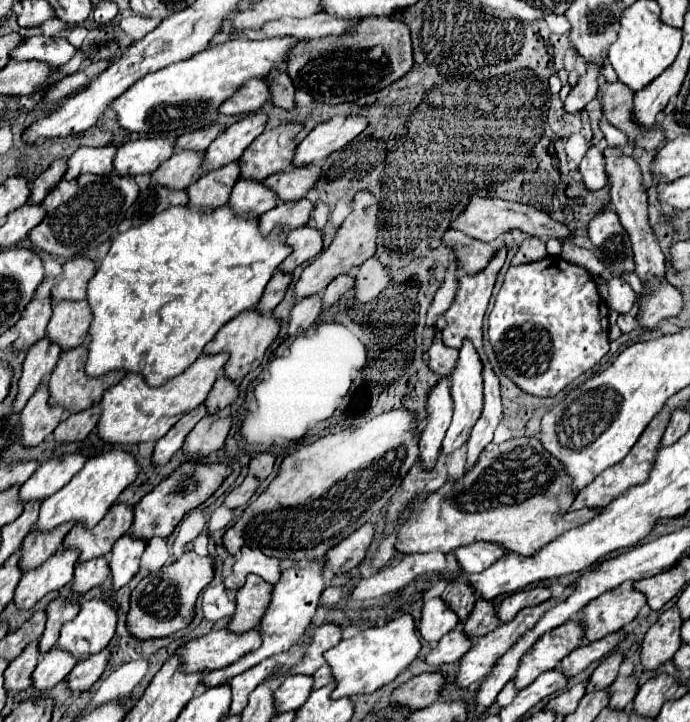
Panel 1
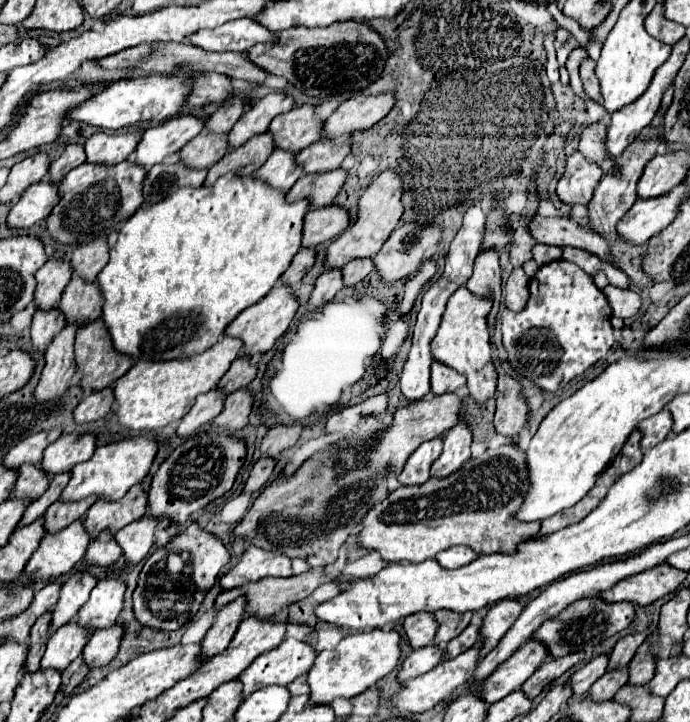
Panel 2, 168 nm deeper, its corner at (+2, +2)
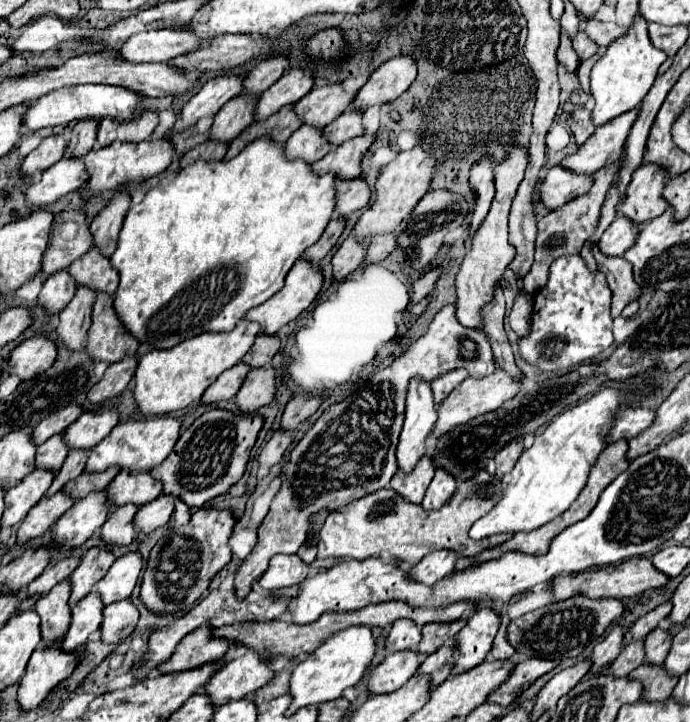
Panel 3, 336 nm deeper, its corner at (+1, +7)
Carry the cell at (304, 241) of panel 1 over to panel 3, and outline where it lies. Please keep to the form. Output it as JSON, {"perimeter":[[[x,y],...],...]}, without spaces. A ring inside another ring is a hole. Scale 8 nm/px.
{"perimeter":[[[339,179],[337,181],[337,207],[335,213],[349,217],[351,213],[363,209],[371,199],[371,189],[365,179]]]}

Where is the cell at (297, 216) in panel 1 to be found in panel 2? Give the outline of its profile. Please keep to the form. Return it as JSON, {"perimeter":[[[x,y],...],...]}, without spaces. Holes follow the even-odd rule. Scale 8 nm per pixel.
{"perimeter":[[[338,168],[326,174],[310,174],[298,178],[298,182],[286,192],[286,202],[308,200],[312,208],[330,206],[338,190],[342,188],[346,178],[346,170]]]}

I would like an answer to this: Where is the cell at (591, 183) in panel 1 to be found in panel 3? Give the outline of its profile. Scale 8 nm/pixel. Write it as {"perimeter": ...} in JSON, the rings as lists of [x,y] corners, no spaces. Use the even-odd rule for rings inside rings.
{"perimeter":[[[557,165],[547,171],[547,177],[539,187],[539,199],[549,211],[553,211],[563,207],[571,199],[587,193],[589,189],[591,189],[591,175],[575,175]]]}

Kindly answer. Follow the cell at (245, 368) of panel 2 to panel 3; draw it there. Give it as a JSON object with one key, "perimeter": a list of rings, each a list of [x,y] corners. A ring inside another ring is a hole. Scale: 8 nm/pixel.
{"perimeter":[[[259,335],[257,341],[253,343],[251,351],[243,357],[243,361],[251,367],[263,367],[269,365],[275,353],[279,351],[279,337],[277,335]]]}

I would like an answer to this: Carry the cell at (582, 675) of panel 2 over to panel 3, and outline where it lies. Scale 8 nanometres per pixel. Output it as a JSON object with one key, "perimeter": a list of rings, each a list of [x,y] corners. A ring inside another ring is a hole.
{"perimeter":[[[615,625],[611,629],[611,633],[595,645],[593,649],[593,667],[591,667],[591,673],[593,671],[601,671],[601,669],[607,669],[613,659],[621,653],[621,647],[623,647],[623,635],[625,635],[625,627],[621,625]]]}

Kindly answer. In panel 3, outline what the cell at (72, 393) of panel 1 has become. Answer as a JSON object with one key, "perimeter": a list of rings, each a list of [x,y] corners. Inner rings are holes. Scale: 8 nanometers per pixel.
{"perimeter":[[[97,293],[93,323],[87,339],[87,353],[93,359],[115,363],[127,355],[135,355],[138,347],[139,341],[131,337],[125,325],[117,319],[117,313],[113,309],[113,297],[107,293]]]}

